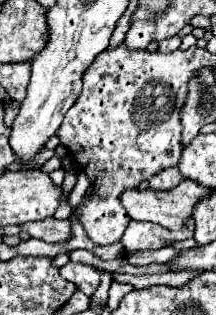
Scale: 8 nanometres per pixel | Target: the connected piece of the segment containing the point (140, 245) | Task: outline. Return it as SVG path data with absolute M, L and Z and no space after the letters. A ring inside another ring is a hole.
M188 220L178 232L164 230L152 222L130 222L128 228L124 230L120 242L122 242L126 254L134 254L134 252L160 250L164 246L172 246L178 240L192 238L192 234L194 234L192 220Z

